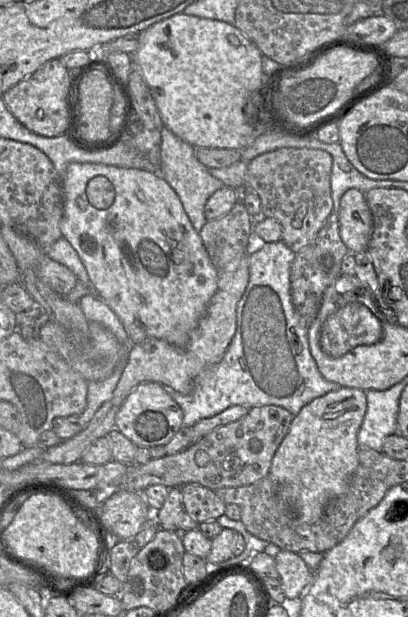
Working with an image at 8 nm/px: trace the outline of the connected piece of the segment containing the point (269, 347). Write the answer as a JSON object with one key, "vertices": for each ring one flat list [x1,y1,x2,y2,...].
{"vertices":[[282,241,265,243,259,250,249,254,249,281,237,304,236,332,223,358,217,364,205,368,194,379,194,387,190,394,183,395,168,386,163,386,181,408,183,426,192,427,201,419,213,417,235,405,248,409,276,405,283,407,295,417,306,404,340,387,325,380,319,372,310,353,307,325,293,306,290,271,295,256,296,254]]}

